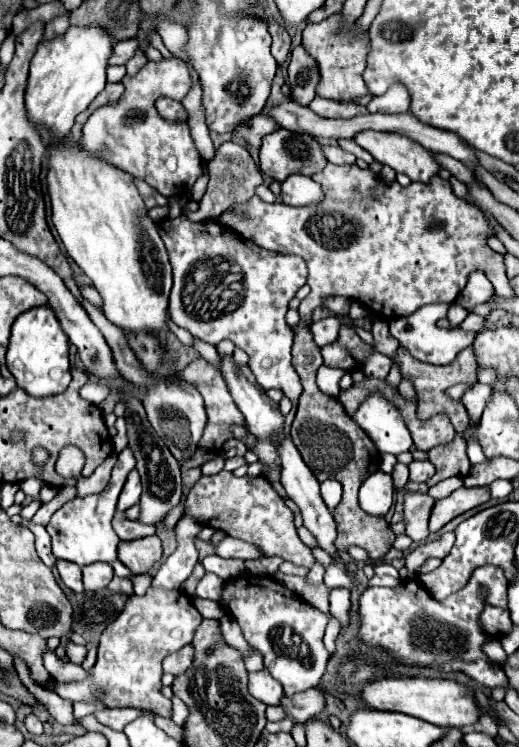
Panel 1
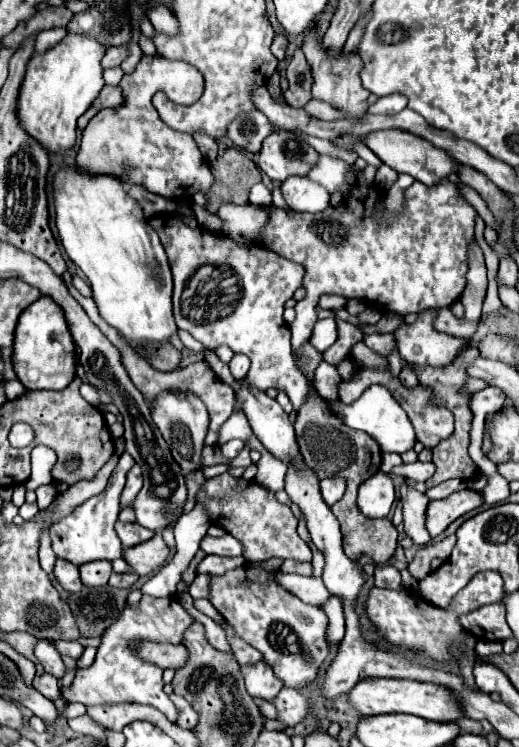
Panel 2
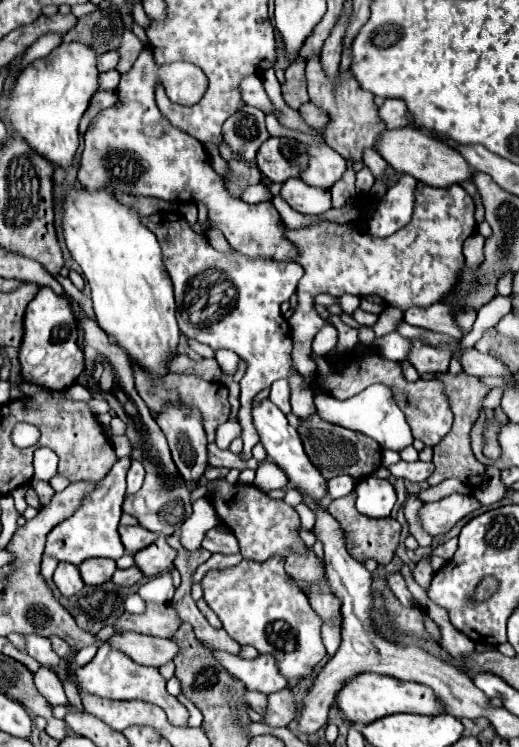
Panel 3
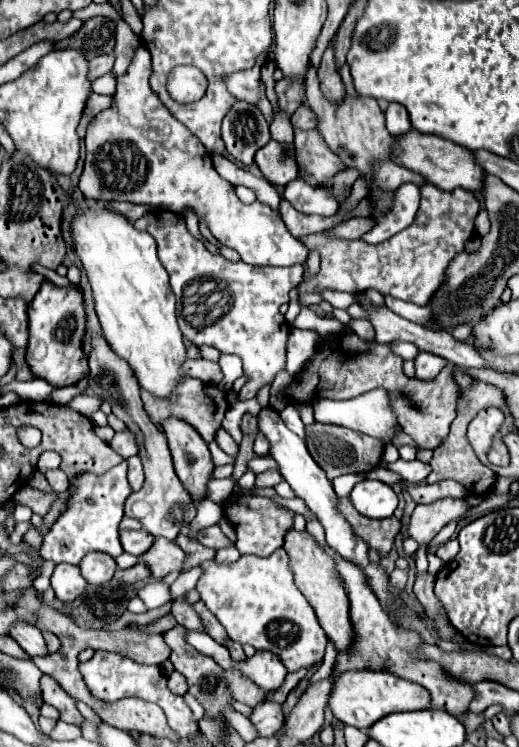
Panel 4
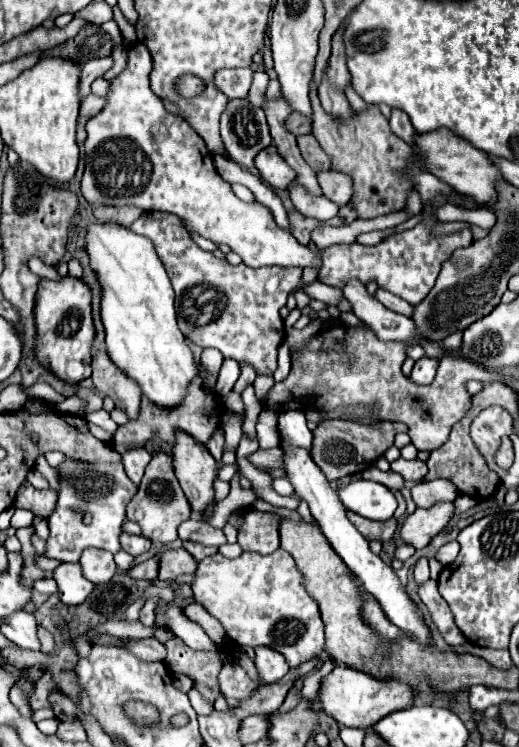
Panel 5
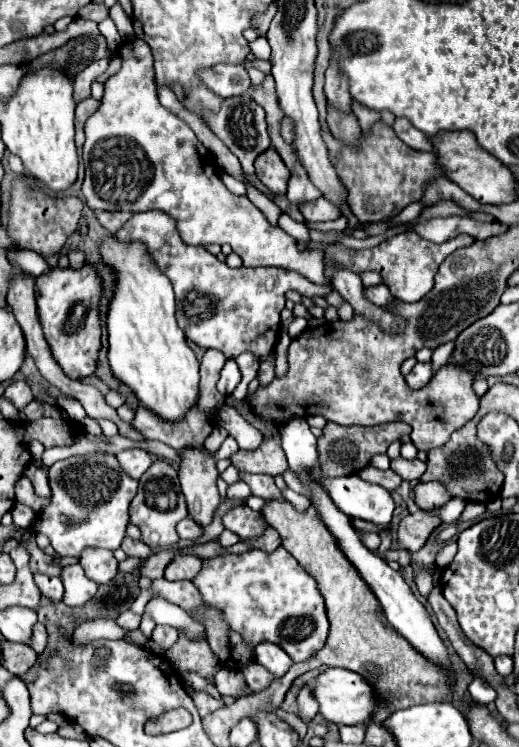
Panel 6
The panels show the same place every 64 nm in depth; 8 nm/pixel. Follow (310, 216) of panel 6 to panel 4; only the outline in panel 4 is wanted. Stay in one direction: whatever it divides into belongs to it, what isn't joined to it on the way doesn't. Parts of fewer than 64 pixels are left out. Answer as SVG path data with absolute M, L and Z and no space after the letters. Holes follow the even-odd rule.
M300 178L286 186L284 198L302 214L334 216L338 212L338 202L324 188L310 188Z

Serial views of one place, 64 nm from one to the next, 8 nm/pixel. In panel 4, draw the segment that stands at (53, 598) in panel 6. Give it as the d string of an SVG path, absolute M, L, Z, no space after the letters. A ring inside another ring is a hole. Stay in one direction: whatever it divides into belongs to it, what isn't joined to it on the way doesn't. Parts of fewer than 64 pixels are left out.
M44 564L44 568L42 568L42 574L34 580L34 588L42 594L42 592L46 592L48 588L50 588L50 572L52 572L52 568L54 568L54 564Z

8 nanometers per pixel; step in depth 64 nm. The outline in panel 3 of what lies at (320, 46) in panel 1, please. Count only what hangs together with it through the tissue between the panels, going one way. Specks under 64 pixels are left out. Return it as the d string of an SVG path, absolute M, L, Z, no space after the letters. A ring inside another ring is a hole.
M314 56L306 60L306 80L308 80L310 102L316 104L330 118L330 122L324 128L326 144L332 150L336 150L342 158L352 160L352 162L362 162L364 150L376 148L376 140L386 130L384 122L378 116L378 106L374 104L372 92L364 92L350 72L340 74L336 82L328 82L318 58Z

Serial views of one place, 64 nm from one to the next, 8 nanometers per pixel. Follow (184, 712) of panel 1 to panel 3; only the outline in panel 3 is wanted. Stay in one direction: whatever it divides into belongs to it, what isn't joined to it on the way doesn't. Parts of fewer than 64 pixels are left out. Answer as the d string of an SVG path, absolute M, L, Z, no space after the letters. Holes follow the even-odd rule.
M180 694L180 696L178 696L178 700L180 700L188 710L190 710L188 726L200 726L200 710L198 710L198 708L196 708L196 706L194 706L194 704L184 696L184 694Z

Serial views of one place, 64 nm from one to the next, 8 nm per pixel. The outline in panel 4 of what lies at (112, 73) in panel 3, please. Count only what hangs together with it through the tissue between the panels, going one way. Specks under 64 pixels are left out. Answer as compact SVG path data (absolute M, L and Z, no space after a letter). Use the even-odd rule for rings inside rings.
M106 74L102 78L96 78L92 82L92 92L96 94L114 94L114 86L116 86L116 78L112 74Z

